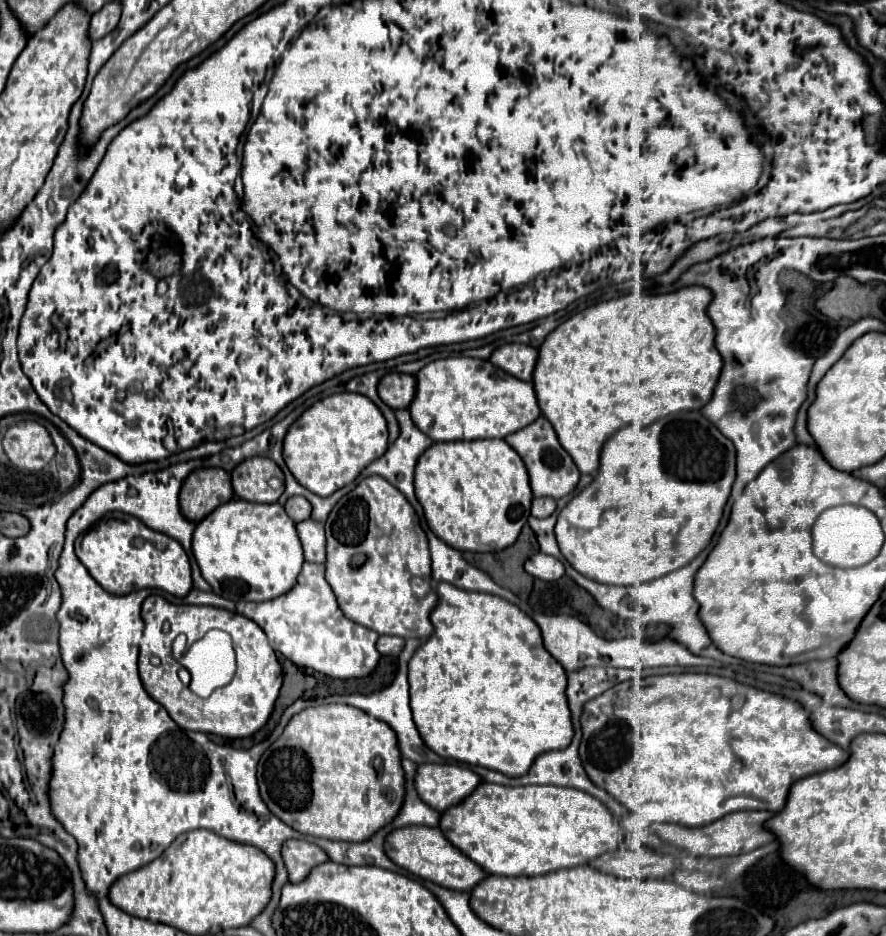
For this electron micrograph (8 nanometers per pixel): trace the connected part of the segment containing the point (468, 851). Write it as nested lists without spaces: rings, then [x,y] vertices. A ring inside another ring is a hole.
[[[481,783],[461,803],[445,809],[439,817],[439,829],[453,847],[489,875],[545,875],[565,867],[585,865],[617,847],[625,835],[607,807],[583,791],[555,785],[505,787],[495,783]]]

